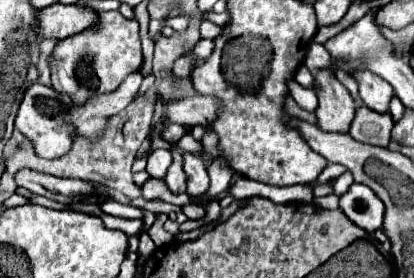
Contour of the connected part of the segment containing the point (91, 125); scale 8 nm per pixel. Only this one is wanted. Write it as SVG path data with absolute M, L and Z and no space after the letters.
M134 72L116 90L90 98L90 102L84 102L80 106L76 106L72 102L72 98L68 98L68 94L60 94L44 84L32 84L26 90L24 100L20 104L20 110L16 116L16 128L24 134L26 140L30 140L34 152L40 158L60 158L70 152L76 136L96 142L100 138L100 134L104 134L104 130L106 130L108 118L118 114L120 110L124 110L136 98L140 84L142 84L142 74Z

